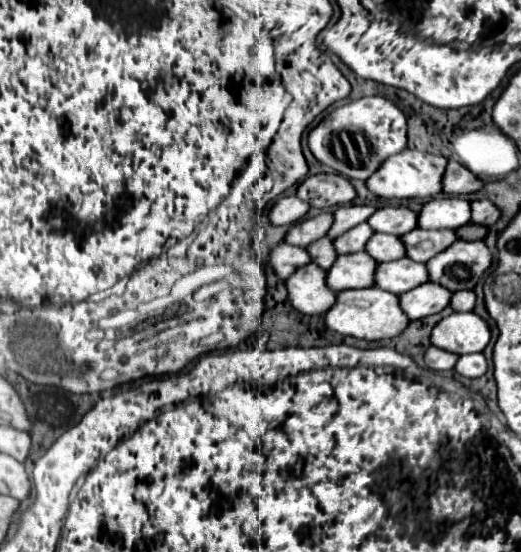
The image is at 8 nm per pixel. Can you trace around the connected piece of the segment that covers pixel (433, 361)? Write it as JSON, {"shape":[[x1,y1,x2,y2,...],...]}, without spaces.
{"shape":[[431,345,431,347,425,351,423,361,425,361,425,365,427,365,429,369,447,371,447,369,453,369,453,365,455,365,455,361,457,361,457,355,453,355,453,353,449,353,449,351,443,351,443,349]]}

